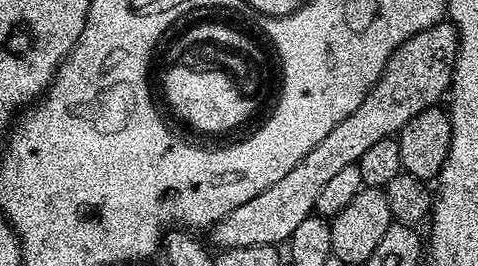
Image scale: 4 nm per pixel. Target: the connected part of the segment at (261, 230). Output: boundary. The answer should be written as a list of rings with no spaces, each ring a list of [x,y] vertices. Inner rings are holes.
[[[442,20],[411,36],[387,60],[379,80],[367,92],[363,104],[347,116],[347,120],[339,120],[283,180],[275,180],[271,188],[259,192],[259,196],[251,196],[247,204],[239,204],[239,208],[231,208],[227,216],[223,216],[211,227],[213,242],[221,250],[231,248],[252,248],[254,244],[267,244],[280,247],[288,243],[289,237],[317,209],[319,194],[324,187],[348,165],[355,165],[371,148],[371,144],[379,144],[379,140],[392,138],[400,134],[401,129],[419,112],[438,105],[450,93],[453,84],[453,65],[457,59],[457,28],[452,22]]]

